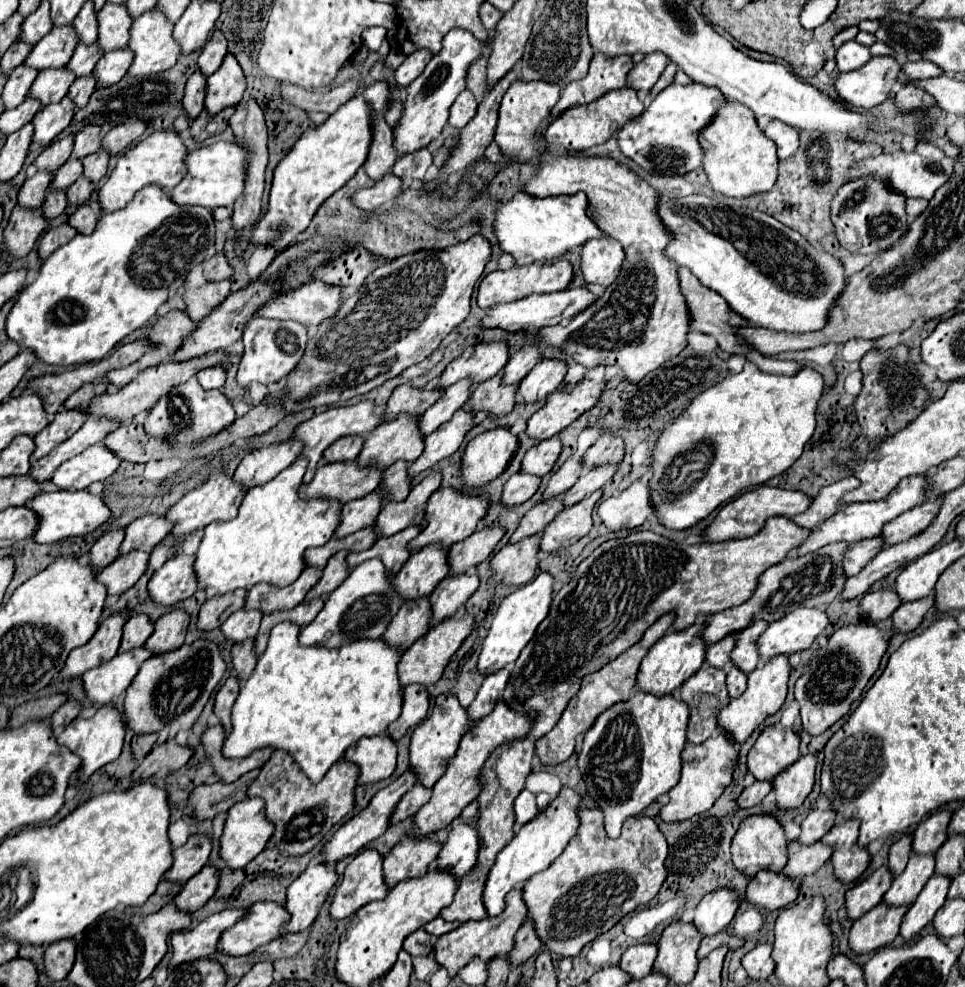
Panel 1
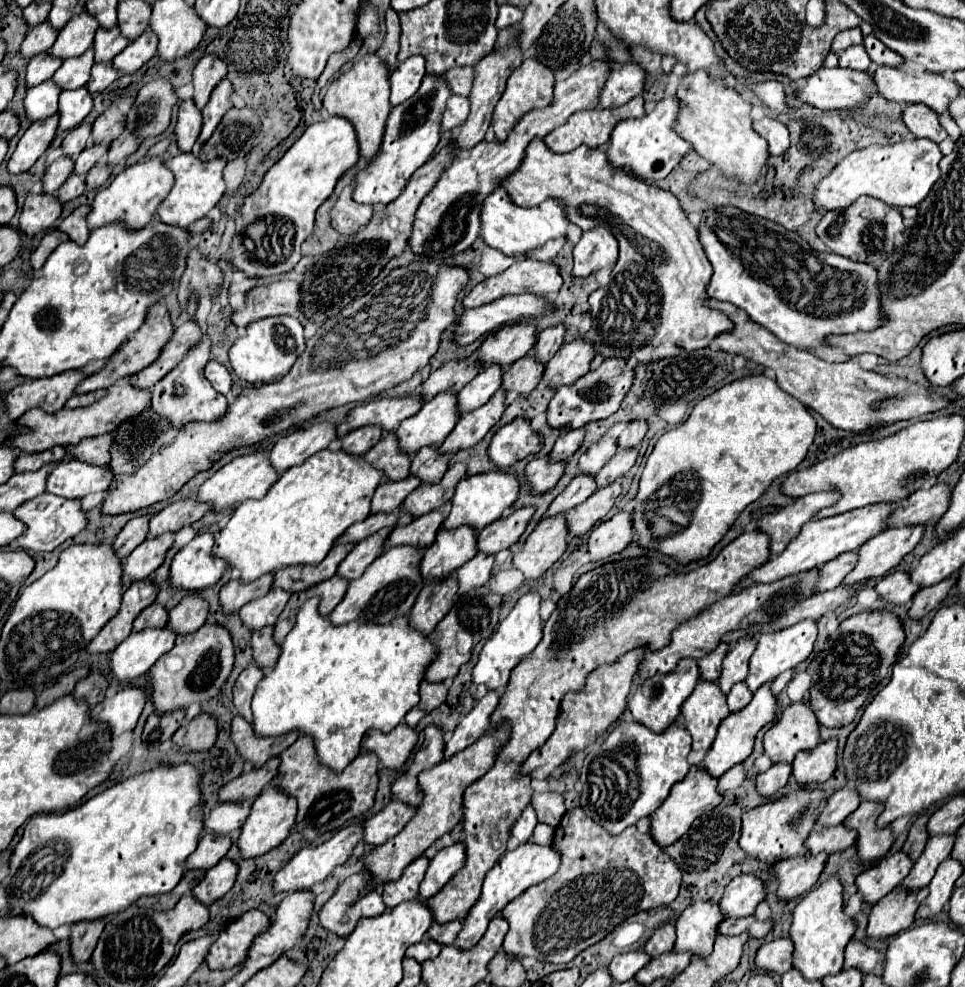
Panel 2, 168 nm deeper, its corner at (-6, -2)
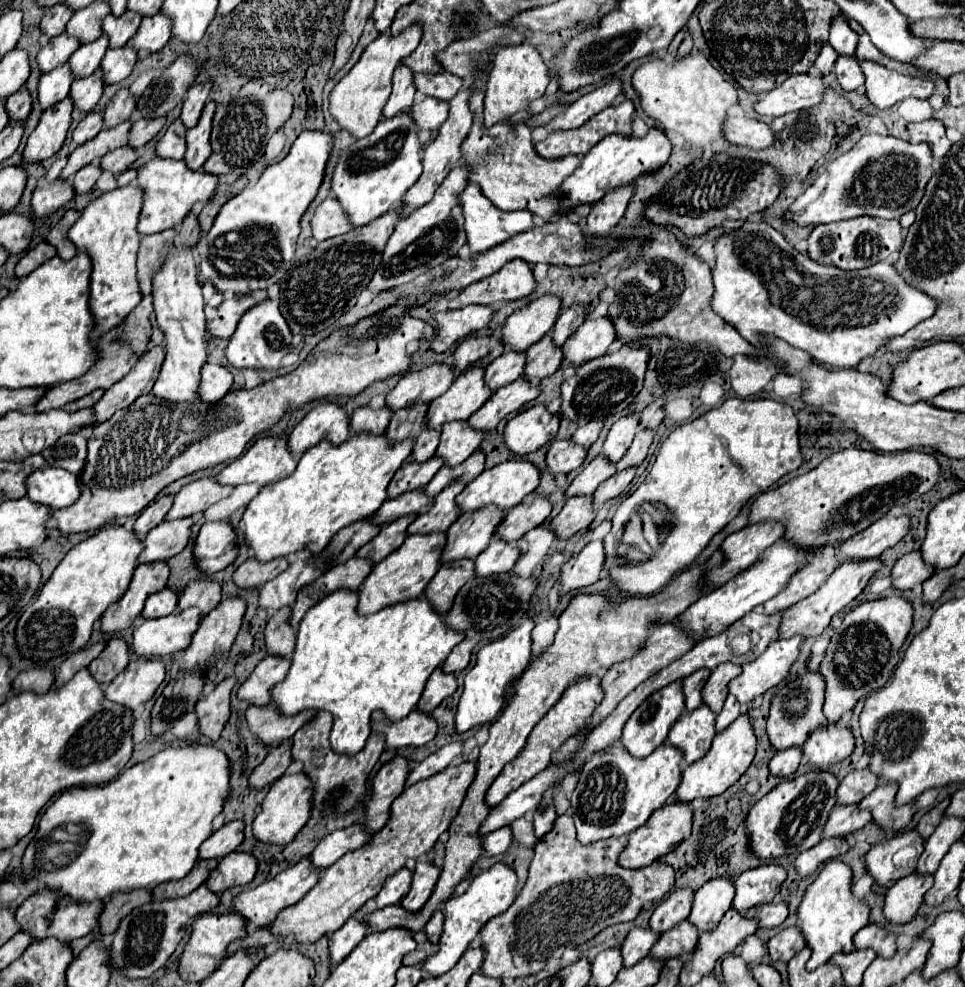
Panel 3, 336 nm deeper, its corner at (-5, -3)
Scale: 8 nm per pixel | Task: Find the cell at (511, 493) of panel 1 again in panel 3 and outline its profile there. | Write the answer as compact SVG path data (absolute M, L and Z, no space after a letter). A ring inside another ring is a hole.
M572 439L552 441L550 451L546 455L546 465L552 471L552 475L570 473L584 463L586 455L588 455L588 447L582 447Z

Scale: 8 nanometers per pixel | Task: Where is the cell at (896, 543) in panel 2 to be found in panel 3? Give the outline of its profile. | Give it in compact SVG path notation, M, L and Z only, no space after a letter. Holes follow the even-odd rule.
M868 559L868 563L844 563L844 567L838 567L828 579L826 583L820 587L820 591L814 591L812 595L808 595L806 599L798 601L796 605L792 605L780 623L778 629L778 639L788 639L794 635L804 635L804 637L818 637L828 625L834 613L838 613L842 607L846 607L854 597L858 597L862 593L862 589L866 587L866 583L870 581L870 577L882 567L880 559Z

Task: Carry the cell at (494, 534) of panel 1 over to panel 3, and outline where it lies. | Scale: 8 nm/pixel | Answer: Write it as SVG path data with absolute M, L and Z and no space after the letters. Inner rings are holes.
M534 497L532 503L520 503L506 515L504 523L498 525L496 537L508 543L516 543L524 533L542 525L548 519L550 511L552 503L544 497Z

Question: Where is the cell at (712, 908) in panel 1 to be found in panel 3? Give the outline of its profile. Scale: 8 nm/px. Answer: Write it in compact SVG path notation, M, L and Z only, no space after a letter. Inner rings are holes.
M760 865L756 869L744 871L736 881L736 897L732 907L736 911L748 911L754 905L774 901L786 879L786 869L782 865Z

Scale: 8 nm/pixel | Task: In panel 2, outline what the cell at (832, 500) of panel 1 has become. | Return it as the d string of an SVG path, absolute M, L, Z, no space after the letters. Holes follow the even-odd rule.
M837 490L807 494L807 496L799 498L795 504L789 504L785 508L781 508L779 512L759 520L757 528L769 534L771 552L781 554L789 546L789 542L801 532L801 526L805 522L813 520L821 508L835 504L839 498L841 498L841 494Z

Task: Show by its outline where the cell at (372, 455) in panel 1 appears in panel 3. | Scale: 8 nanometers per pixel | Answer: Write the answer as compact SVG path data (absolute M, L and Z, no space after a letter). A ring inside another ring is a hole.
M468 367L454 379L452 387L434 399L428 409L428 427L442 427L448 421L456 419L470 419L474 411L482 407L492 397L484 383L484 369L482 367Z

